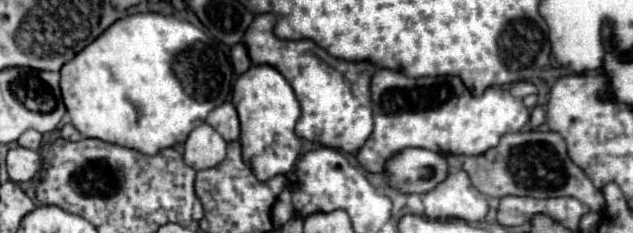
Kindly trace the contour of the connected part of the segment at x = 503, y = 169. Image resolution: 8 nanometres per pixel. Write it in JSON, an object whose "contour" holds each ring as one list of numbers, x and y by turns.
{"contour":[[516,132,506,134,500,144,482,156,446,156,450,170,466,170,472,184,486,196,532,196,532,198,560,198,572,196,586,204,592,212,604,210,604,196,596,190,590,178,576,166,564,146,564,138,558,132]]}

